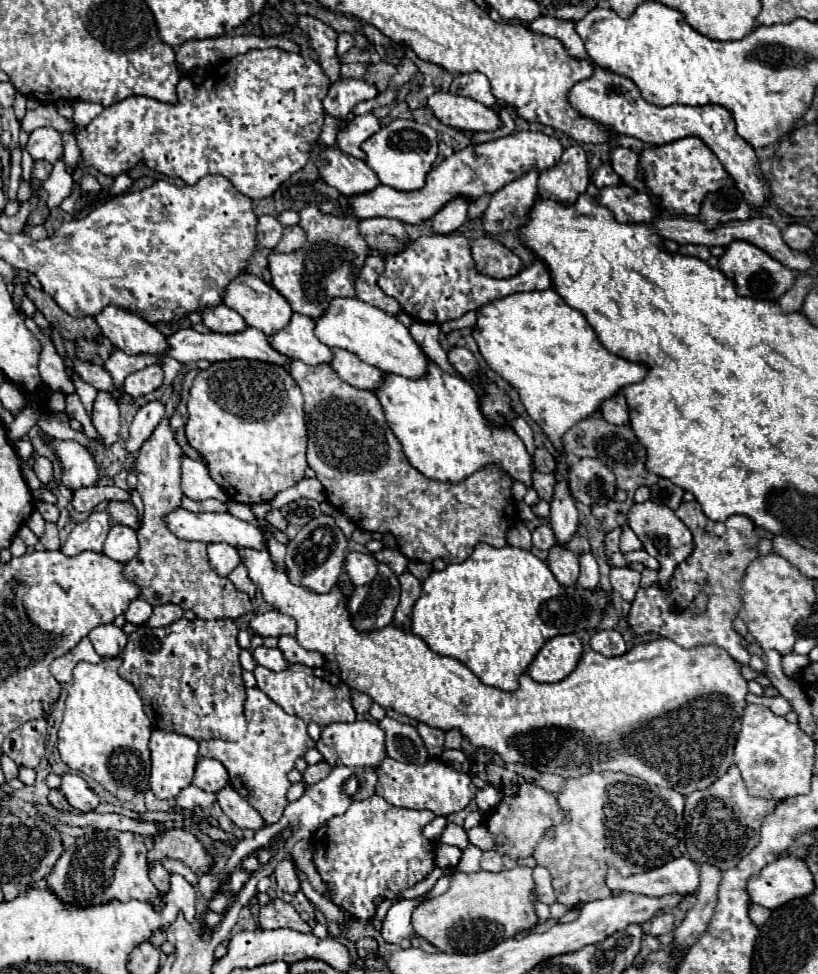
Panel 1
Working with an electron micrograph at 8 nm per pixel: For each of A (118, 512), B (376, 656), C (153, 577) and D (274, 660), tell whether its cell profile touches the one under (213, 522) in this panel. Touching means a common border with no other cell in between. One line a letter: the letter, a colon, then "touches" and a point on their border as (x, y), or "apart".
A: apart
B: touches (251, 549)
C: touches (174, 533)
D: apart

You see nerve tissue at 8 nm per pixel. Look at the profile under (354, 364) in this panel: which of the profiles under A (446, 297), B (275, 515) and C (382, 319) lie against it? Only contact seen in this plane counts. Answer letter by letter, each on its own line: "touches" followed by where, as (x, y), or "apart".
A: apart
B: apart
C: touches (359, 358)

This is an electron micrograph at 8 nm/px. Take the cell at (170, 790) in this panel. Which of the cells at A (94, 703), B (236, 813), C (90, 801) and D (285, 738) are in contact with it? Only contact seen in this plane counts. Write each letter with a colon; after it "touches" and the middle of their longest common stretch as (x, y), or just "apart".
A: touches (150, 757)
B: apart
C: apart
D: touches (198, 750)

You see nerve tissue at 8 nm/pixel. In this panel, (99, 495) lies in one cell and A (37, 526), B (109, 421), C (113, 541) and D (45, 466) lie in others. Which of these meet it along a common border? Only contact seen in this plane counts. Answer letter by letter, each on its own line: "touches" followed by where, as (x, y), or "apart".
A: apart
B: apart
C: apart
D: apart

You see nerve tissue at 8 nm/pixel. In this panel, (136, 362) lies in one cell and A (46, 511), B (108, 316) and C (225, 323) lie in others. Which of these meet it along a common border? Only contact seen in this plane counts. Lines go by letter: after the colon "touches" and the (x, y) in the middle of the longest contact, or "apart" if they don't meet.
A: apart
B: touches (138, 353)
C: apart

